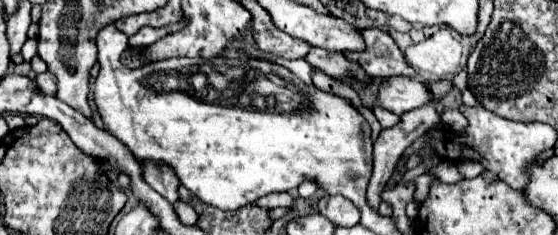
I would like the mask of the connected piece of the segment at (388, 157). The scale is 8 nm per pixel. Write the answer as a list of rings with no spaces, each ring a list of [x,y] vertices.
[[[442,80],[442,82],[430,82],[430,92],[434,94],[434,102],[430,102],[428,106],[422,106],[422,108],[418,108],[418,110],[406,112],[406,114],[400,118],[400,124],[396,124],[394,128],[388,128],[388,130],[382,130],[382,132],[380,132],[378,140],[374,142],[374,174],[372,174],[372,178],[370,178],[368,192],[366,192],[366,198],[368,198],[368,206],[370,206],[370,208],[378,210],[378,204],[382,202],[380,194],[382,194],[386,182],[390,180],[392,172],[396,170],[396,164],[398,164],[402,152],[404,152],[416,138],[420,138],[426,130],[430,130],[434,124],[440,122],[440,116],[438,116],[438,112],[436,112],[436,104],[446,96],[446,92],[448,92],[450,88],[452,88],[452,82],[444,82],[444,80]]]

